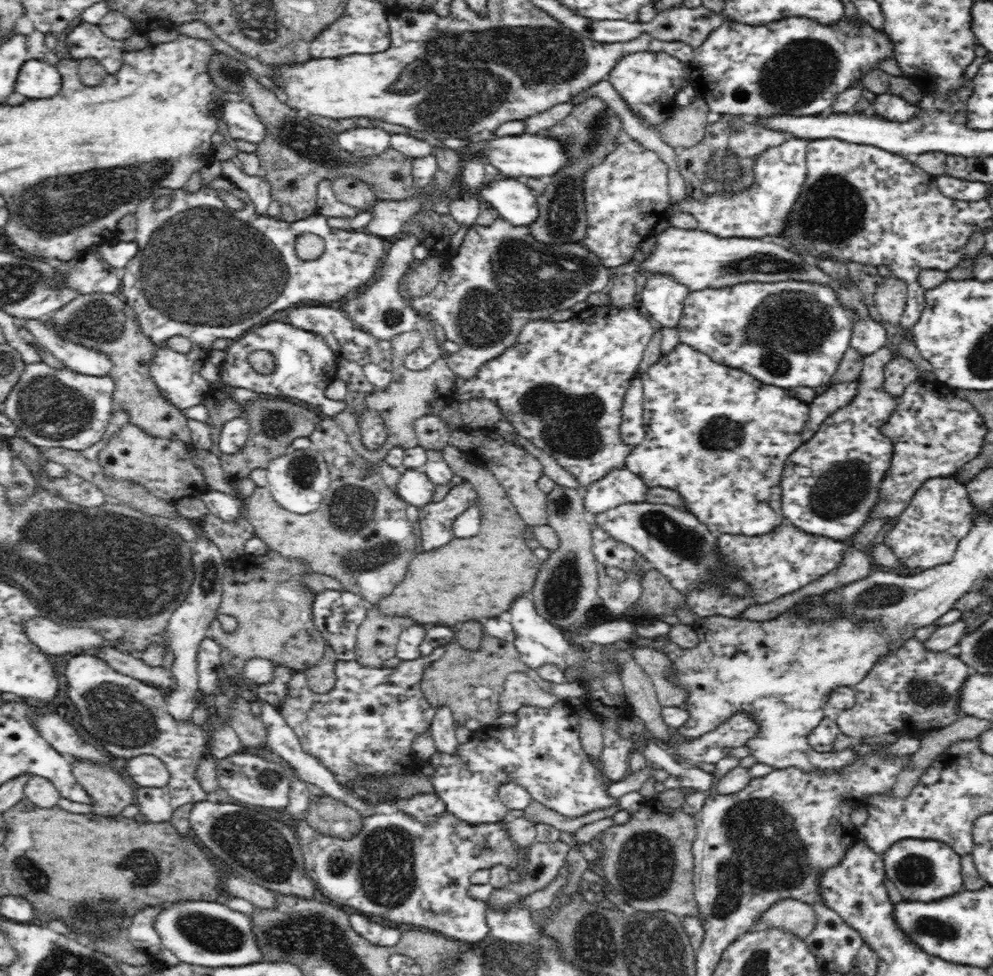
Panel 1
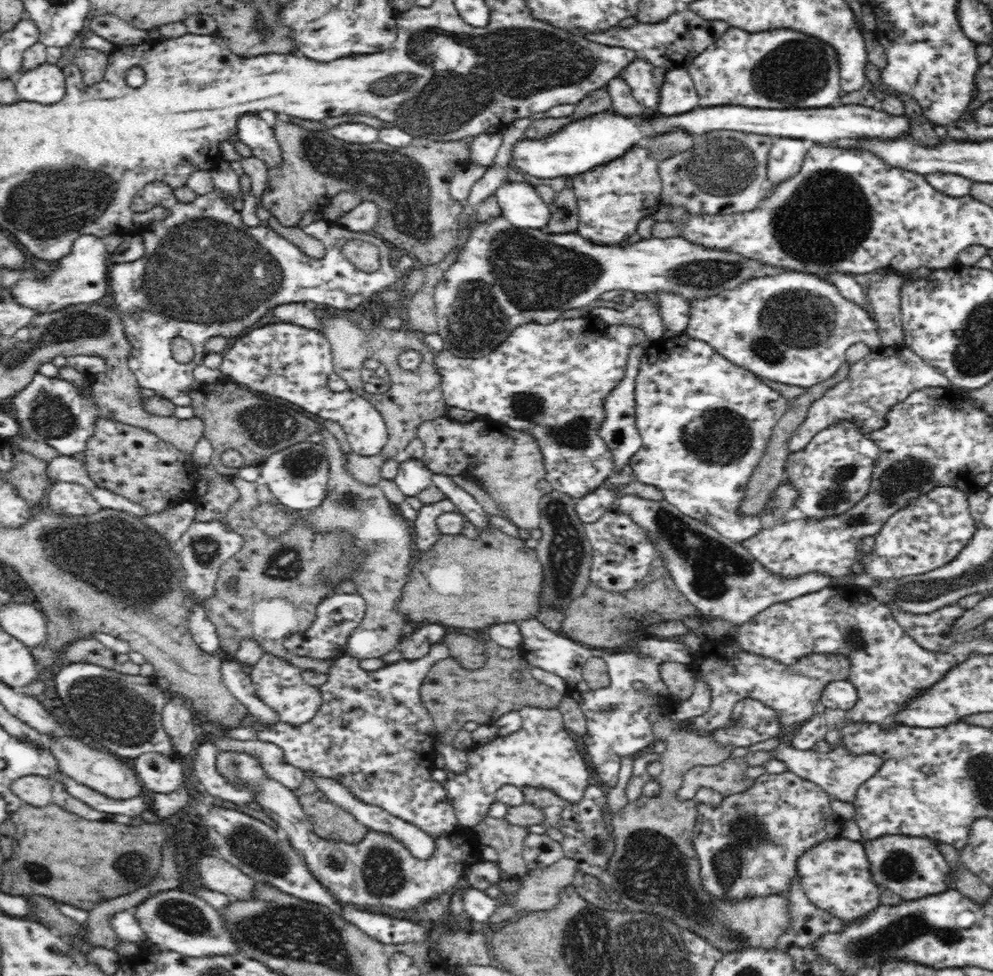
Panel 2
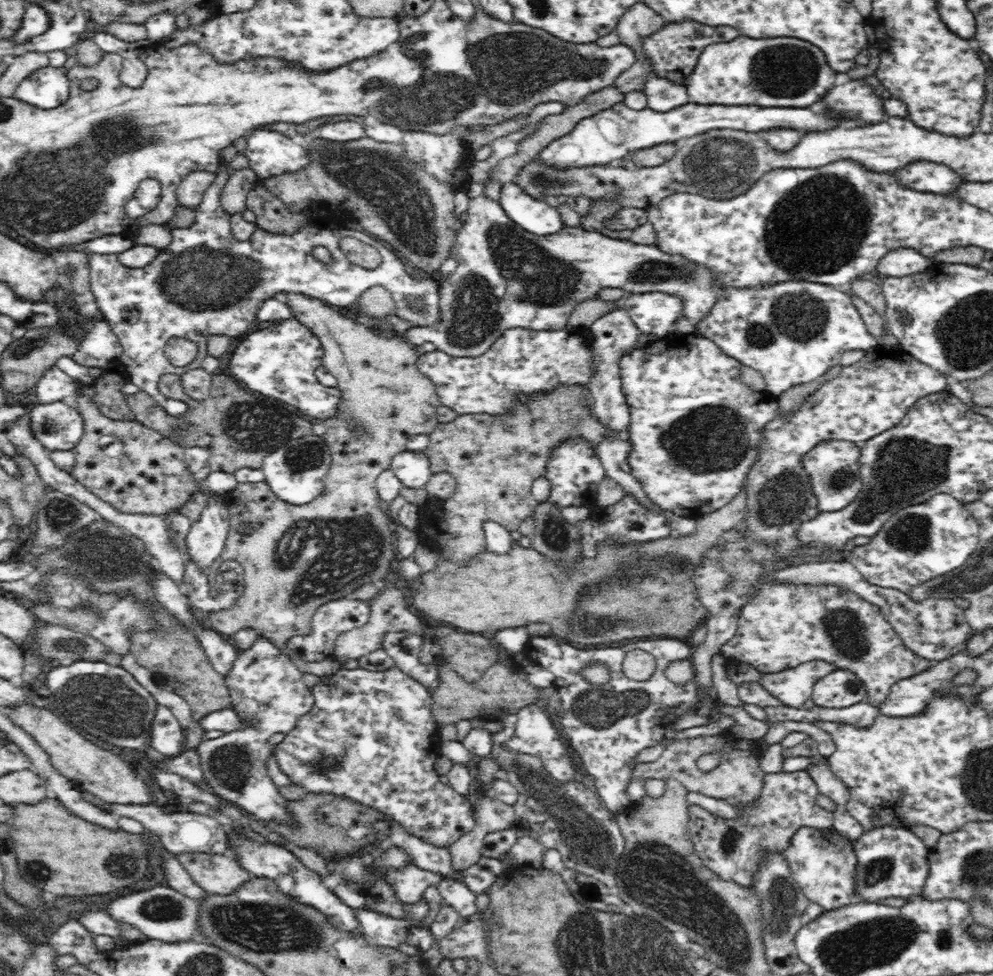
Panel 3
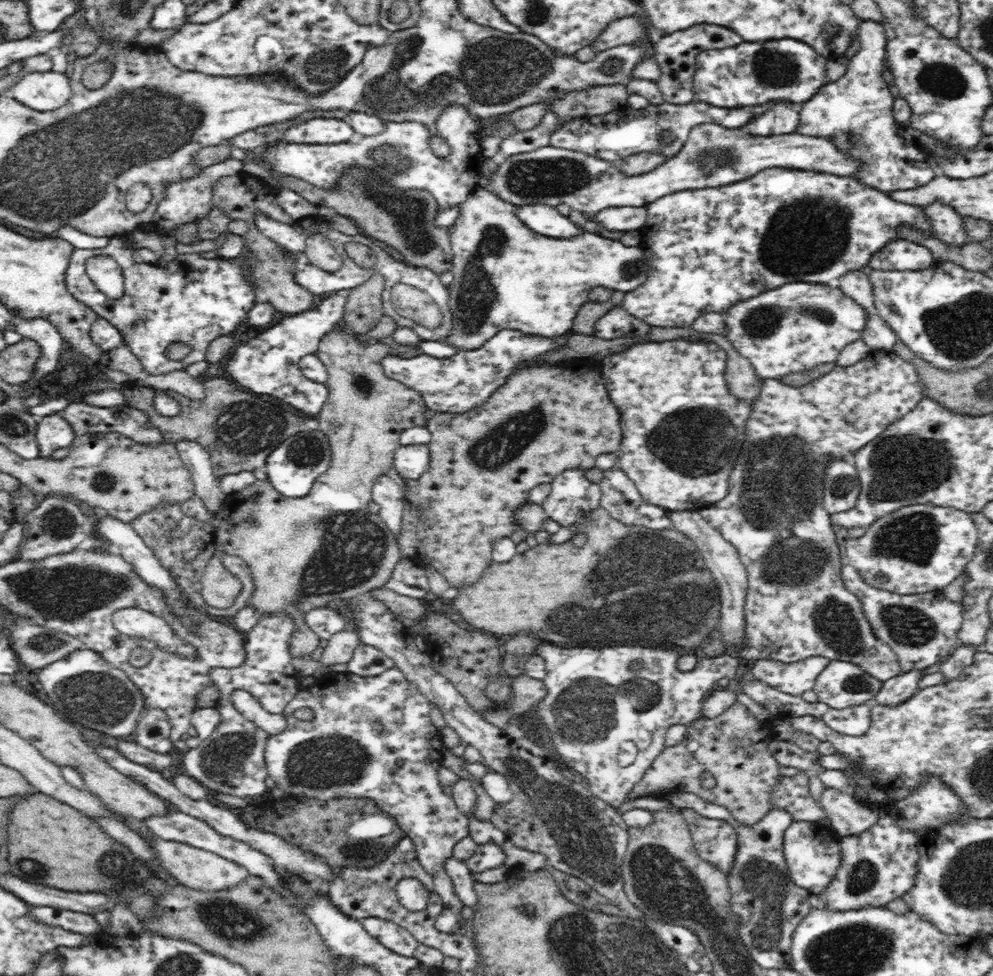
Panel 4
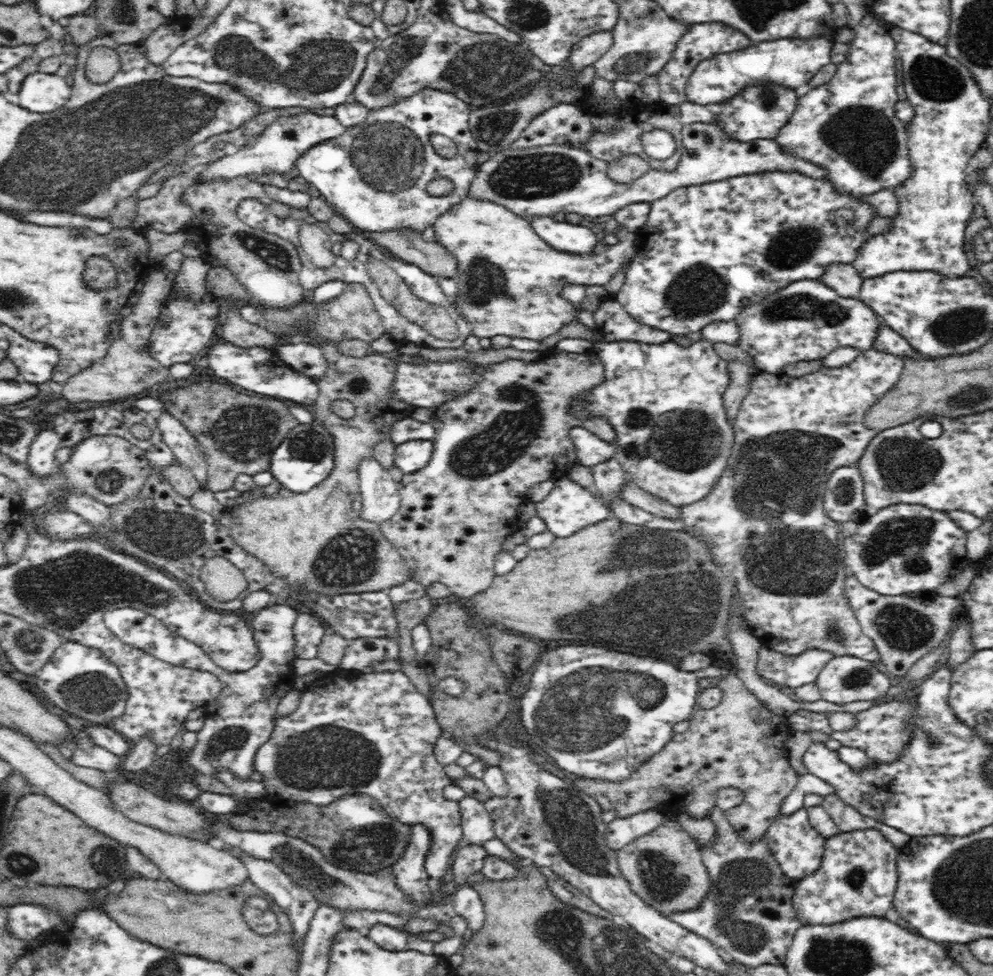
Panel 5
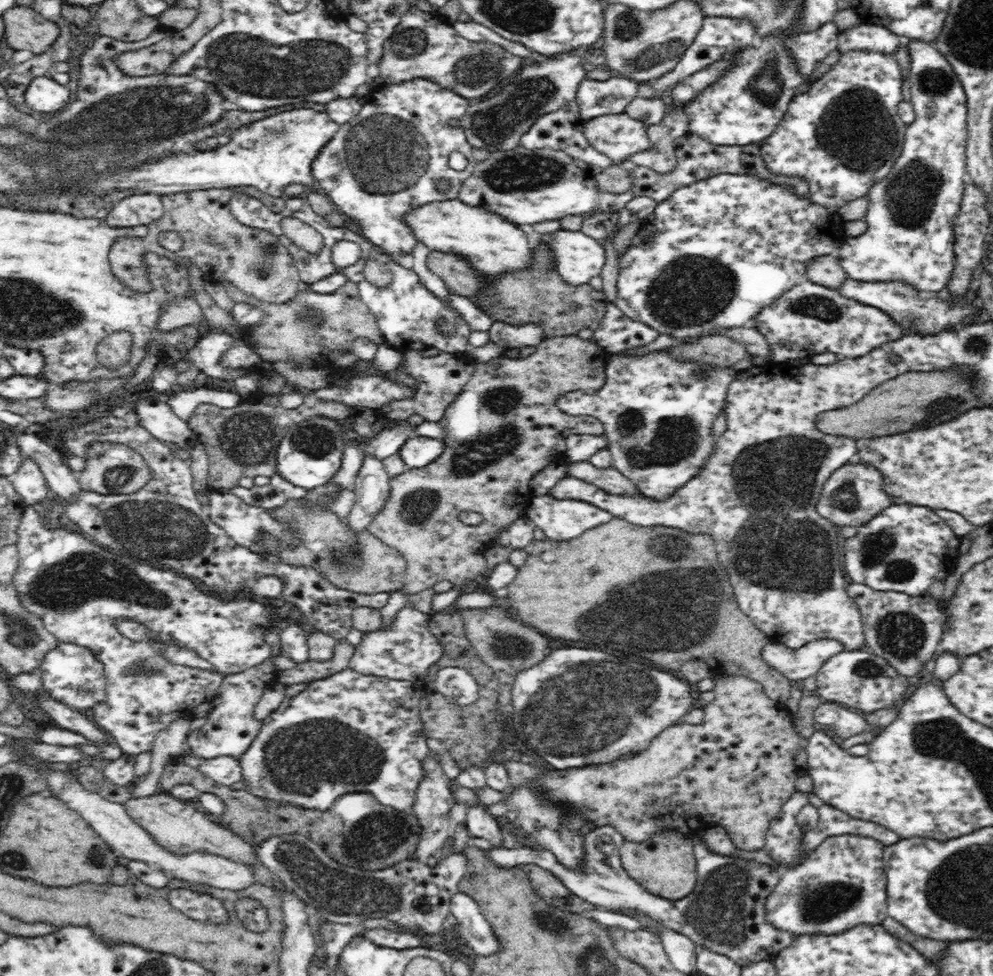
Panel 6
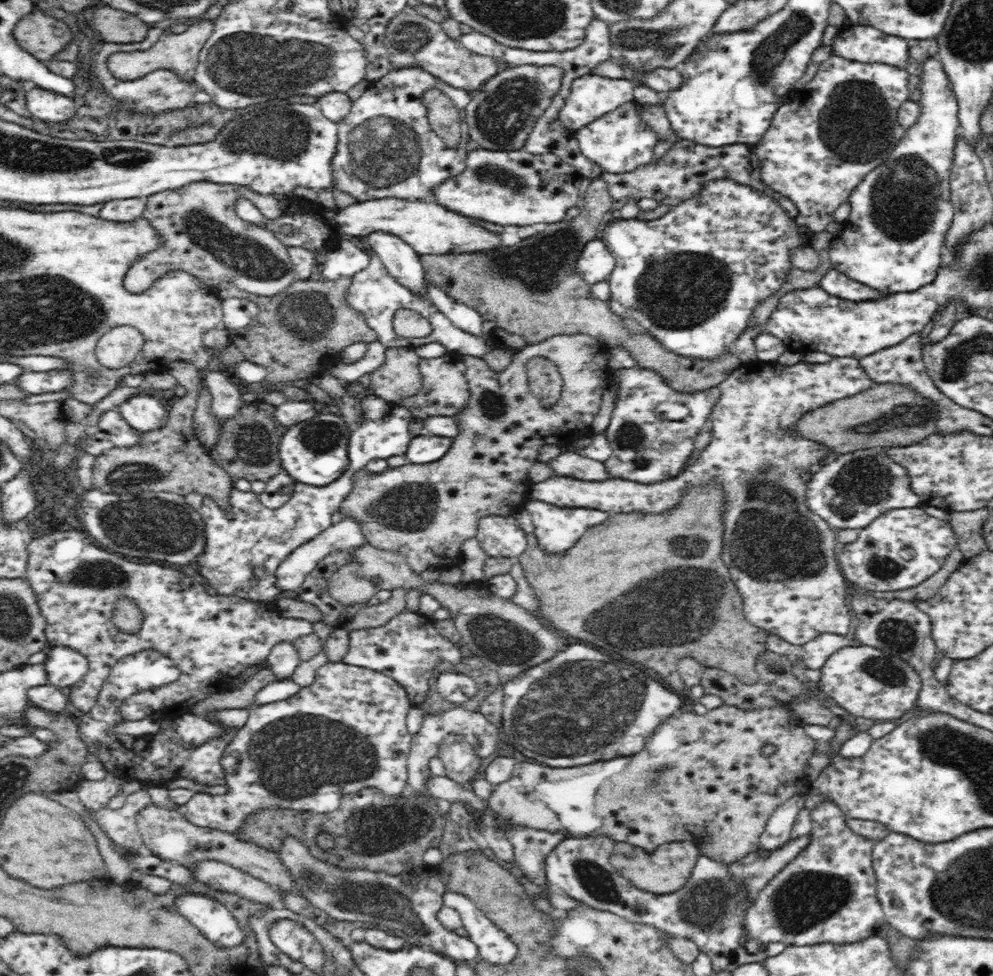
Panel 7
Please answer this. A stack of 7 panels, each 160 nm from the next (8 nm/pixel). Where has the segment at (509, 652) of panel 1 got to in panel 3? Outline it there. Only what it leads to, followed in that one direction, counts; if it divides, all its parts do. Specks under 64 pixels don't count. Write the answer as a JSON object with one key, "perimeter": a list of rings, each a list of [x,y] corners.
{"perimeter":[[[510,656],[505,663],[496,661],[472,684],[465,682],[456,672],[439,666],[439,685],[435,691],[430,692],[433,698],[431,711],[437,724],[457,724],[460,720],[474,716],[500,719],[506,714],[516,715],[521,707],[536,704],[545,706],[540,688],[526,680],[524,669],[511,661]]]}

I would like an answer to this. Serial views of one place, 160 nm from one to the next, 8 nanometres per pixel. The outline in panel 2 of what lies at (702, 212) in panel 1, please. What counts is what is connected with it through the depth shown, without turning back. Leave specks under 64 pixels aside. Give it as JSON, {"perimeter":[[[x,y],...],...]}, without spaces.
{"perimeter":[[[775,137],[767,160],[768,182],[786,180],[800,171],[806,153],[815,145],[812,140]]]}

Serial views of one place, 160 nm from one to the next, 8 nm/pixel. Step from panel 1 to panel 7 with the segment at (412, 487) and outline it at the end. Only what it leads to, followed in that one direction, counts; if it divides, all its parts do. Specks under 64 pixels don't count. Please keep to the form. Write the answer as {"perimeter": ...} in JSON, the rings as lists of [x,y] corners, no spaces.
{"perimeter":[[[424,432],[409,442],[405,456],[412,464],[428,464],[443,458],[452,445],[453,440],[448,437],[429,435]]]}

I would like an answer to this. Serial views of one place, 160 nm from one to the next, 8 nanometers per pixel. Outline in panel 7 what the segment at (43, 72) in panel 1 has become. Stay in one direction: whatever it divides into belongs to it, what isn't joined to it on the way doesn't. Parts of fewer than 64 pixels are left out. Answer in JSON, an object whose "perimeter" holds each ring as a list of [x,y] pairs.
{"perimeter":[[[34,86],[26,93],[26,106],[32,118],[46,123],[63,123],[76,116],[74,99]]]}

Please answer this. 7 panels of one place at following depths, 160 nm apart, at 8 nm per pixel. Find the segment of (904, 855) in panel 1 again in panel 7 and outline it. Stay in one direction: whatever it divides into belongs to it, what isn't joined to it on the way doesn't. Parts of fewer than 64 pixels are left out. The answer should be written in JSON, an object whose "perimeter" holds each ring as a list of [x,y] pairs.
{"perimeter":[[[822,795],[822,800],[815,808],[810,810],[810,819],[812,819],[812,826],[810,826],[810,840],[806,847],[796,856],[785,868],[777,872],[776,876],[772,878],[766,887],[758,894],[758,897],[752,902],[751,906],[745,912],[745,922],[743,923],[744,937],[746,939],[756,940],[762,944],[768,943],[782,943],[786,946],[812,946],[822,943],[834,944],[854,944],[861,940],[867,939],[878,932],[878,930],[885,924],[885,915],[882,911],[880,901],[875,890],[875,872],[872,865],[872,850],[874,849],[875,841],[862,835],[856,834],[847,823],[848,816],[831,798]]]}

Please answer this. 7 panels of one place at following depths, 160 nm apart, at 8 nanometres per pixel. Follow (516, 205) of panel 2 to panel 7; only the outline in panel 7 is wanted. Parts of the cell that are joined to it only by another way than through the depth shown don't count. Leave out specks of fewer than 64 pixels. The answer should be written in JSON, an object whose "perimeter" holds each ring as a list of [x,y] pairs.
{"perimeter":[[[600,238],[588,242],[582,249],[576,268],[579,275],[591,285],[608,280],[615,267],[616,259],[606,249]]]}

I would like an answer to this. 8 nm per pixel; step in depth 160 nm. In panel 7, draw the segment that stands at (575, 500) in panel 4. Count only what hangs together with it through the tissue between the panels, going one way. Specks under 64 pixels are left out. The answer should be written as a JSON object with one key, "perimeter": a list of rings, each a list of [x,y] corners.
{"perimeter":[[[526,500],[524,510],[528,511],[534,523],[536,542],[546,553],[554,555],[564,553],[572,548],[582,535],[590,528],[604,523],[611,514],[592,508],[558,508],[552,504],[545,504],[538,500]]]}

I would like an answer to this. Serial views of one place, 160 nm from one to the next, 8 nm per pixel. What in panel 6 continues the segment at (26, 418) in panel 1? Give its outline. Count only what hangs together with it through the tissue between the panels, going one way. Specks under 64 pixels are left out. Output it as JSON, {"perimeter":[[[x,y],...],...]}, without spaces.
{"perimeter":[[[24,459],[19,469],[7,477],[26,507],[44,502],[46,492],[50,488],[46,484],[42,471],[32,459]]]}

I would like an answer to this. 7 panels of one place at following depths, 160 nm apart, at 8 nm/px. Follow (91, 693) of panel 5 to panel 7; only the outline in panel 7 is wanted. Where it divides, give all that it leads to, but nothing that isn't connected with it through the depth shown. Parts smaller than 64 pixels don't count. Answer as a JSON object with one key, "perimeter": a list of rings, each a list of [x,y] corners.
{"perimeter":[[[52,647],[44,661],[48,682],[68,690],[88,672],[88,659],[82,654],[64,647]]]}

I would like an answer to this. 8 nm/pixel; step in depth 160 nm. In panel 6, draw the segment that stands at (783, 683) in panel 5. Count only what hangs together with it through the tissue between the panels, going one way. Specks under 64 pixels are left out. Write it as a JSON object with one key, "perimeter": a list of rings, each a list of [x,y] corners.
{"perimeter":[[[820,638],[798,649],[790,649],[782,643],[769,642],[761,651],[763,659],[791,681],[802,683],[804,678],[814,676],[820,667],[846,647],[840,640]]]}

